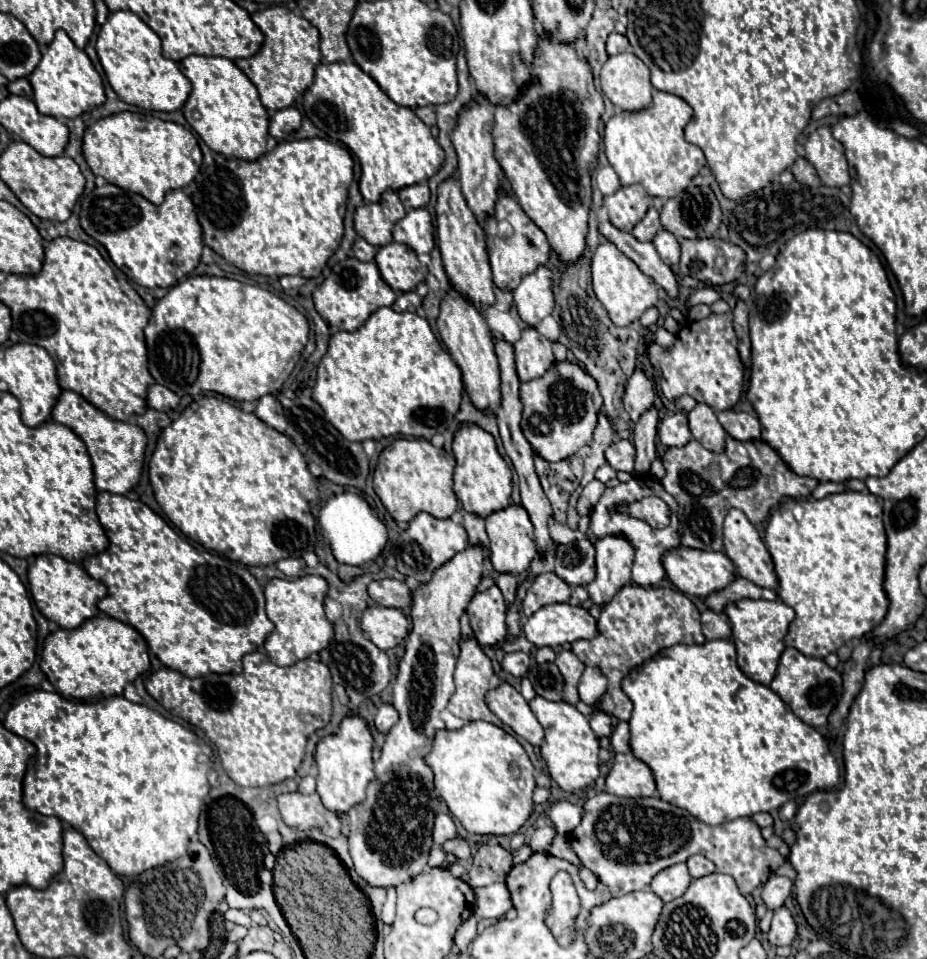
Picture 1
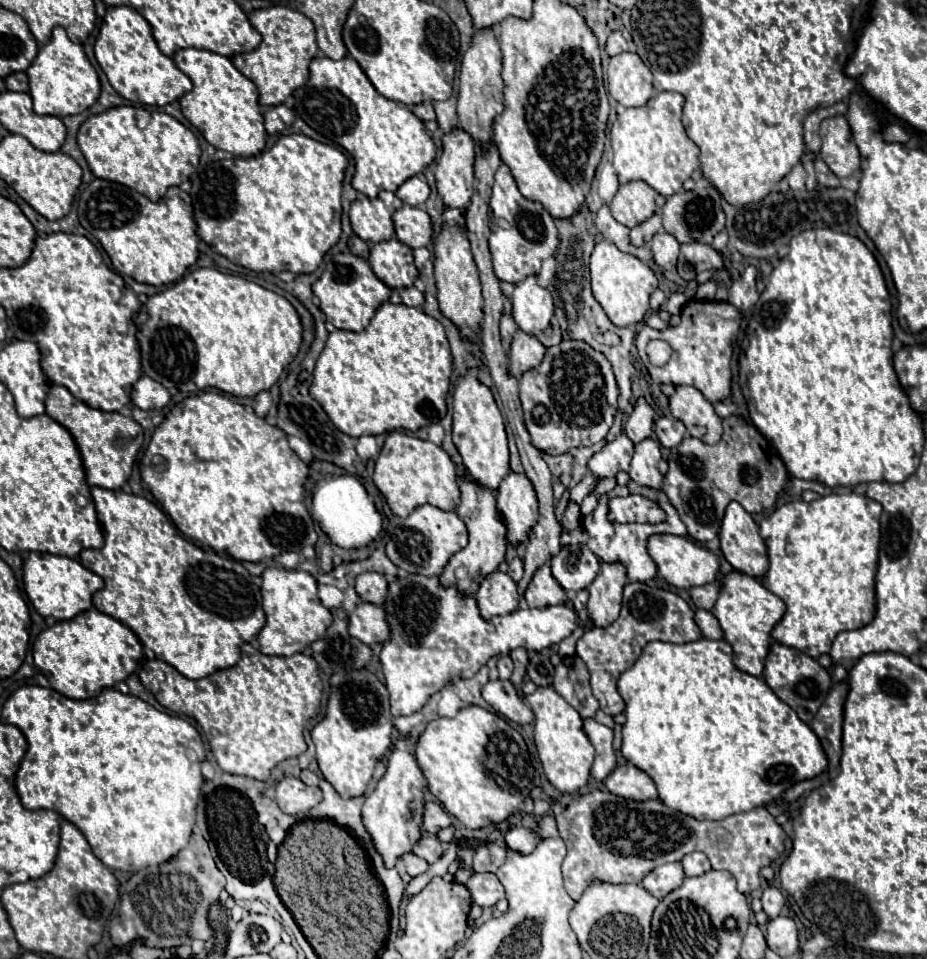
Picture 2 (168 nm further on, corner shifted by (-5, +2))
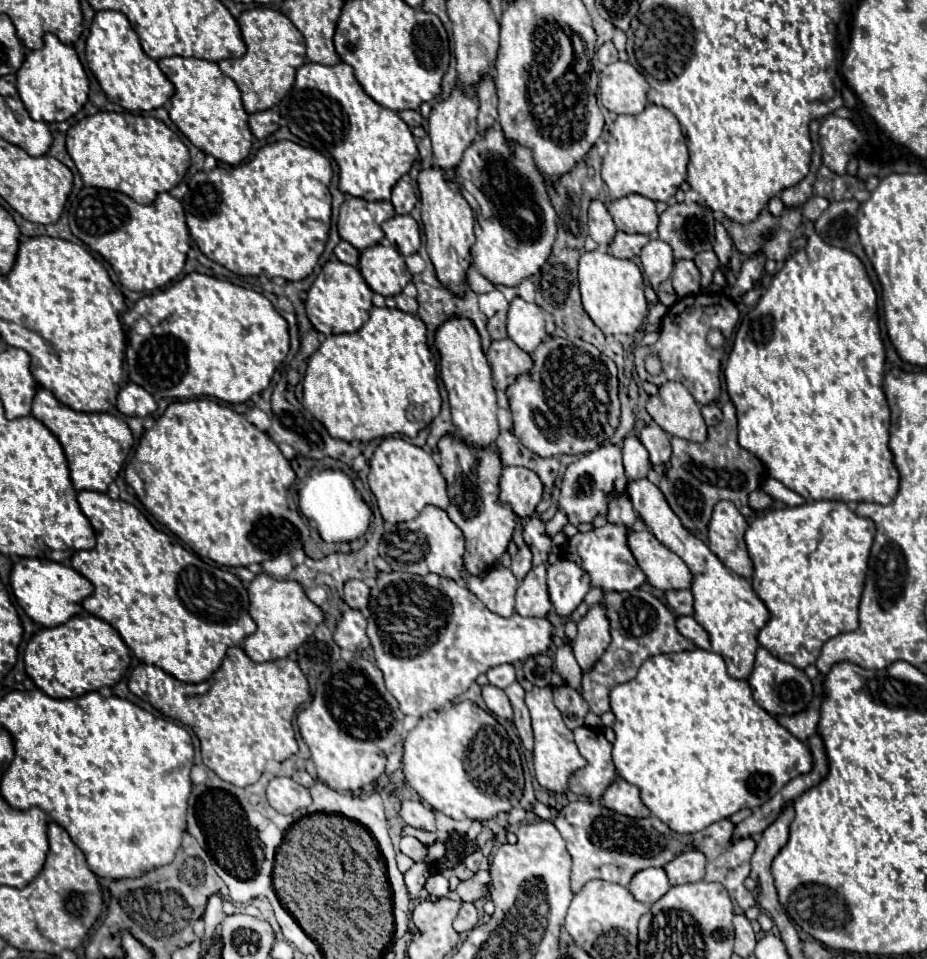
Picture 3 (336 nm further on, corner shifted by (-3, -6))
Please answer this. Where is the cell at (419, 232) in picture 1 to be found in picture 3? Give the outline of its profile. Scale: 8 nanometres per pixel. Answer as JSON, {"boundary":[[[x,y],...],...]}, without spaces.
{"boundary":[[[395,215],[383,223],[383,233],[387,241],[399,249],[403,257],[417,253],[421,245],[419,225],[411,215]]]}

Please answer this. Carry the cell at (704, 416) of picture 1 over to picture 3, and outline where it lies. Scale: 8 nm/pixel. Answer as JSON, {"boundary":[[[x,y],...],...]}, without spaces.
{"boundary":[[[663,383],[657,395],[647,399],[647,413],[671,437],[705,441],[707,425],[693,395],[681,383]]]}

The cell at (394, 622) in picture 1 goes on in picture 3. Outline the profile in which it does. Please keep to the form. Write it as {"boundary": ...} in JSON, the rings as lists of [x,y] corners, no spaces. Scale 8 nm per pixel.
{"boundary":[[[347,609],[335,627],[333,639],[341,649],[363,651],[371,645],[365,635],[365,627],[367,627],[367,619],[359,611]]]}

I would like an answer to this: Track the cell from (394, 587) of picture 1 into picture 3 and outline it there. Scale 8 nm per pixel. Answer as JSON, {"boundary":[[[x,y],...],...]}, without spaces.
{"boundary":[[[355,579],[345,581],[343,601],[351,609],[365,609],[369,605],[369,585],[363,581],[355,581]]]}

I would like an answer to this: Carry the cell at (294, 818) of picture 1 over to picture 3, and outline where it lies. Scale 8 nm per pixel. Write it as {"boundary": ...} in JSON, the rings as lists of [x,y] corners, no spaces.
{"boundary":[[[273,777],[267,785],[267,801],[279,813],[291,815],[297,809],[311,805],[309,789],[295,783],[291,777]]]}

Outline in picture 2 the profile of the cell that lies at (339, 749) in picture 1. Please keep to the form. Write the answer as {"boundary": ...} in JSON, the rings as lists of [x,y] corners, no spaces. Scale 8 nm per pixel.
{"boundary":[[[367,669],[335,673],[331,677],[331,697],[325,719],[313,727],[311,737],[317,747],[319,769],[343,799],[361,797],[371,787],[375,763],[391,745],[393,717],[389,711],[389,693],[381,681]]]}

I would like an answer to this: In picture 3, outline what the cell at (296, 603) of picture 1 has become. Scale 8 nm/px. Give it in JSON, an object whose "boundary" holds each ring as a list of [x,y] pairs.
{"boundary":[[[259,573],[249,585],[249,615],[257,625],[257,631],[243,641],[243,651],[257,663],[283,659],[317,629],[323,621],[323,611],[307,599],[303,587],[297,581],[279,581],[267,573]]]}

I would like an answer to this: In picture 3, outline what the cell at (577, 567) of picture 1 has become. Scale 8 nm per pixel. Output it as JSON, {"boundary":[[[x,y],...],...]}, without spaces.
{"boundary":[[[559,559],[547,567],[547,587],[553,611],[559,617],[569,617],[591,585],[587,573],[577,563]]]}

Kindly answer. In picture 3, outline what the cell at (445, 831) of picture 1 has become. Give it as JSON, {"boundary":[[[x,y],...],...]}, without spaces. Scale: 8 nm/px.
{"boundary":[[[401,801],[401,819],[417,829],[423,831],[435,831],[435,817],[429,807],[425,807],[421,801]]]}

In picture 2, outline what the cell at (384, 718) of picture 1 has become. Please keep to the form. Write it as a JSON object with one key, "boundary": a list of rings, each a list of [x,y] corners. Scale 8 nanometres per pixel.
{"boundary":[[[407,575],[389,585],[385,601],[391,637],[381,651],[381,665],[387,679],[393,717],[421,711],[429,697],[447,683],[461,677],[473,677],[489,657],[525,647],[543,651],[561,643],[577,629],[577,613],[567,605],[517,611],[485,621],[479,615],[473,597],[461,597],[453,587],[441,587],[437,577]]]}

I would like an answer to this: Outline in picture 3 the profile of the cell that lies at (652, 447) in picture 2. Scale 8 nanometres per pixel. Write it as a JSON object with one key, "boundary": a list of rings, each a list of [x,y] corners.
{"boundary":[[[647,479],[631,481],[627,485],[627,493],[633,503],[633,509],[637,511],[645,527],[659,539],[659,543],[663,543],[669,551],[679,555],[689,567],[693,575],[691,581],[693,619],[707,631],[711,641],[711,651],[719,653],[725,659],[727,673],[733,679],[747,679],[751,675],[755,663],[755,651],[759,647],[757,633],[769,621],[767,607],[755,595],[751,583],[745,577],[725,567],[719,561],[719,557],[697,535],[693,535],[683,527],[681,519],[671,511],[657,485],[653,485]]]}

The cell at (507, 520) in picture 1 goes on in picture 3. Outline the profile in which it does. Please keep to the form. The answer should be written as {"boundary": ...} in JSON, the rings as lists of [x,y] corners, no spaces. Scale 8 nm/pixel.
{"boundary":[[[505,467],[499,487],[501,501],[511,505],[515,515],[527,517],[535,513],[543,493],[543,483],[535,471],[527,467]]]}

